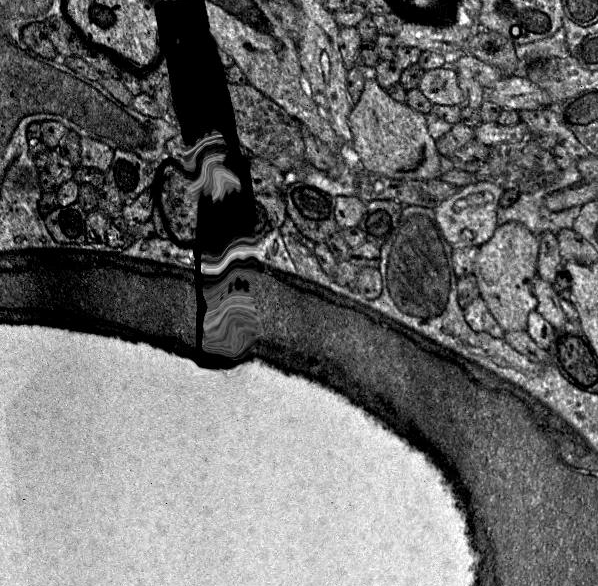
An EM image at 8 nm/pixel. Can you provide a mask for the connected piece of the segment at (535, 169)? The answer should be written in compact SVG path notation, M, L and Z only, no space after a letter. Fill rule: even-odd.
M533 138L520 142L500 143L490 147L485 164L474 175L477 182L490 182L506 190L532 193L554 183L561 173L553 154L542 149Z

